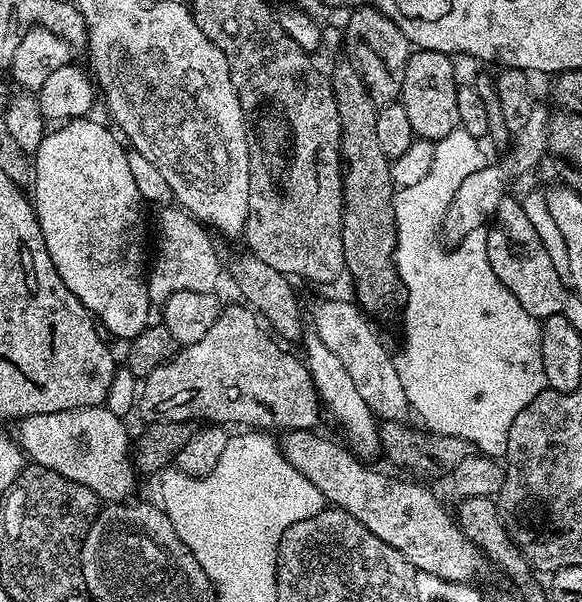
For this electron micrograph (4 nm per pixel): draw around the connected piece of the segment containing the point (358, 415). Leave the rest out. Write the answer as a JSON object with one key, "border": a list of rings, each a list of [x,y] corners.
{"border":[[[313,329],[305,332],[305,345],[304,362],[306,368],[310,370],[310,375],[314,378],[314,388],[318,391],[319,400],[325,406],[326,403],[330,406],[331,411],[338,418],[339,425],[346,430],[346,435],[350,438],[351,443],[349,443],[349,446],[354,454],[363,460],[370,461],[370,458],[374,454],[378,455],[380,451],[379,420],[374,412],[370,410],[370,406],[364,401],[364,397],[360,397],[360,393],[356,390],[356,384],[352,382],[352,376],[349,375],[348,369],[344,369],[340,357],[336,357],[336,353],[332,353],[332,349],[328,349],[328,345],[324,345],[324,341]]]}

